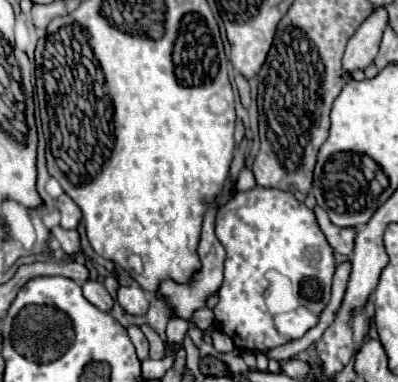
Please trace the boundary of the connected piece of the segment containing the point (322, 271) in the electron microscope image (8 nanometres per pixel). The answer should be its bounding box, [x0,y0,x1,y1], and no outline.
[213,186,335,352]

